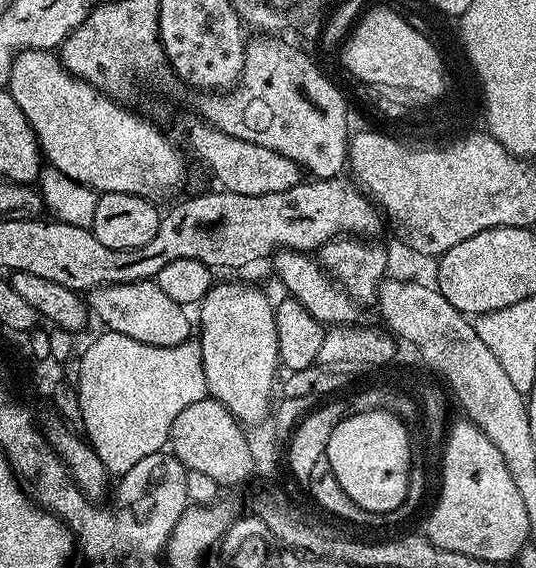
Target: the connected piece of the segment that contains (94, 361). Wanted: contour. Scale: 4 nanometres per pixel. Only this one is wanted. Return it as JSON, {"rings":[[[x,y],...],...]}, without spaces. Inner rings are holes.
{"rings":[[[102,331],[86,350],[81,350],[80,356],[82,375],[76,388],[82,408],[81,428],[86,429],[85,436],[92,442],[110,475],[132,471],[144,455],[163,452],[170,440],[170,428],[176,415],[192,403],[208,397],[202,347],[194,339],[174,347],[156,347],[128,339],[128,335]]]}

